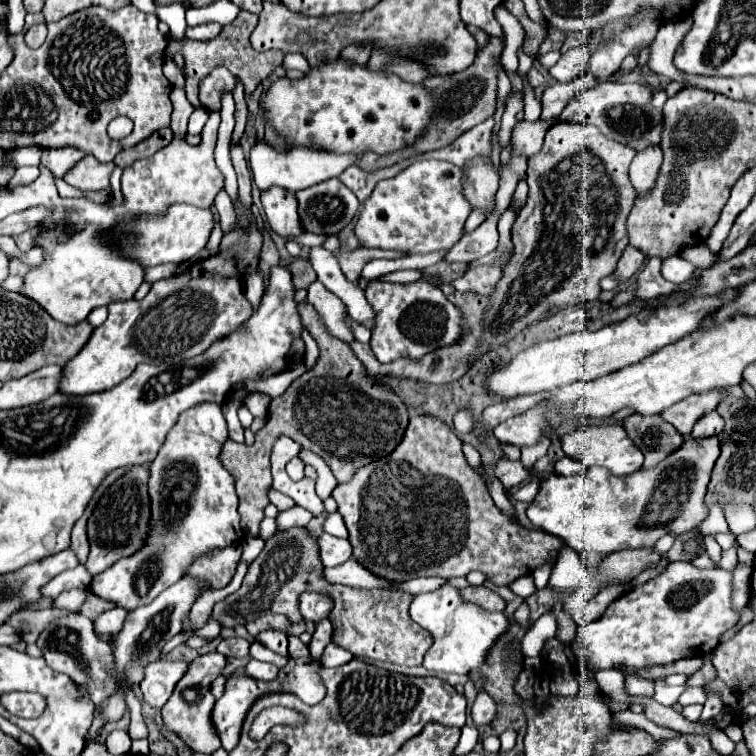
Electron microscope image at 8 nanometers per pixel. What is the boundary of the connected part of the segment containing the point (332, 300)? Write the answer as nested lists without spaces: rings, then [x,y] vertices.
[[[316,280],[308,288],[308,298],[306,300],[320,312],[320,316],[322,316],[324,324],[328,326],[330,334],[338,336],[344,342],[354,342],[352,328],[344,322],[346,306],[344,306],[344,302],[336,294],[332,294],[322,282]]]

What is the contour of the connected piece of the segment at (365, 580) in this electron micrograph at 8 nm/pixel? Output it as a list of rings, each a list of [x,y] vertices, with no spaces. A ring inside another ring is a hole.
[[[354,558],[346,560],[346,564],[334,566],[334,568],[324,568],[322,570],[324,580],[328,584],[346,584],[346,586],[354,586],[354,588],[388,588],[394,582],[388,582],[384,578],[378,578],[374,574],[370,574],[364,566],[360,566]]]

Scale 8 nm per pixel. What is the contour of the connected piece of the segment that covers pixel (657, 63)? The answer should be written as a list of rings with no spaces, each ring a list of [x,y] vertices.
[[[692,18],[669,22],[660,28],[650,45],[650,60],[648,66],[658,76],[666,76],[668,80],[682,80],[682,74],[674,68],[673,57],[676,46],[682,42],[686,32],[692,26]]]

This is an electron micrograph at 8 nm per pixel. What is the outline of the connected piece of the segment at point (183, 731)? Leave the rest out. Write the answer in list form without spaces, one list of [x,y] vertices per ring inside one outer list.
[[[212,652],[212,654],[204,654],[204,656],[198,656],[188,672],[184,674],[184,678],[176,684],[174,688],[174,694],[170,696],[170,700],[164,704],[162,708],[162,718],[164,718],[164,724],[168,730],[176,732],[194,752],[202,752],[202,754],[212,754],[220,748],[220,738],[218,734],[214,732],[214,726],[212,726],[212,706],[216,702],[216,698],[210,694],[210,682],[222,674],[226,666],[226,658],[218,652]]]

